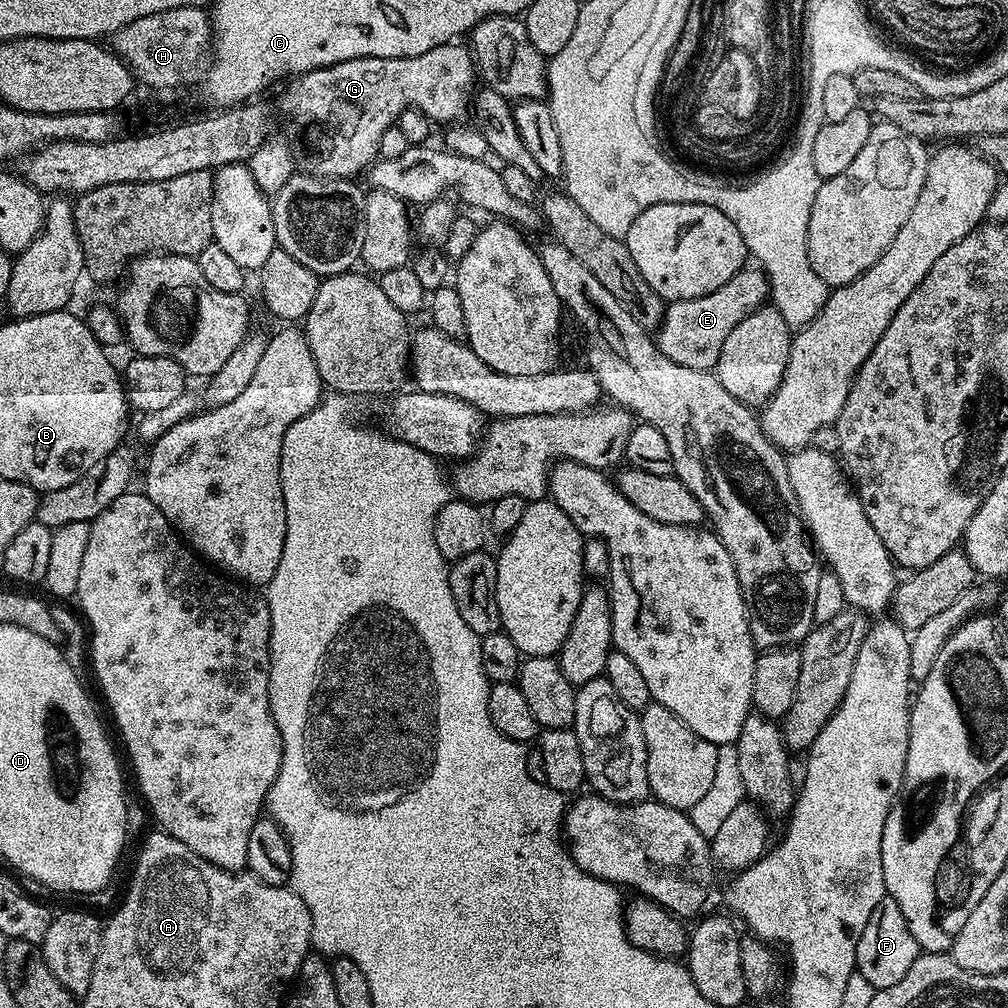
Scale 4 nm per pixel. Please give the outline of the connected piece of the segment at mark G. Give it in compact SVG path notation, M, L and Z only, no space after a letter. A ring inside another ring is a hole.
M453 42L434 46L434 50L410 58L354 58L338 62L313 72L302 72L289 84L292 85L280 100L280 112L288 116L294 131L301 132L307 171L314 176L352 180L376 163L380 154L378 142L385 130L395 125L402 110L417 108L437 125L452 126L463 121L460 119L469 115L473 103L478 69L471 51L460 42Z

